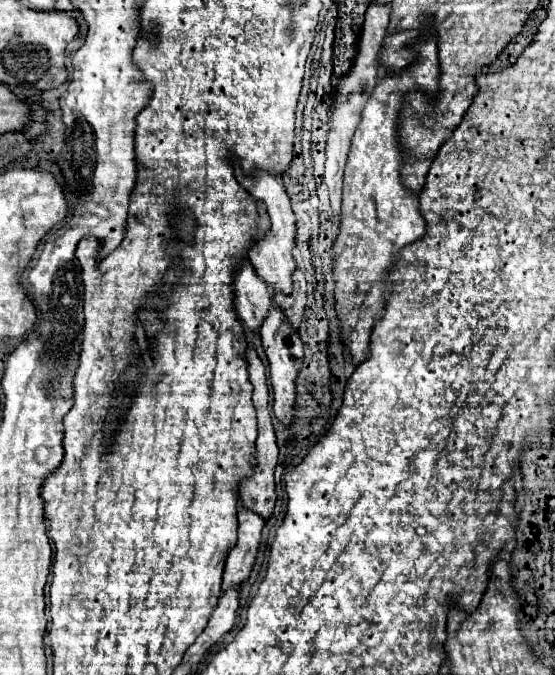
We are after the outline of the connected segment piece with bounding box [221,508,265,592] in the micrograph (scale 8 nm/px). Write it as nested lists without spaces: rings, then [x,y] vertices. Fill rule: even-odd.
[[[245,508],[239,510],[239,538],[235,548],[227,556],[223,586],[221,586],[223,592],[227,592],[229,588],[241,586],[249,578],[255,566],[263,524],[265,522],[251,510],[245,510]]]

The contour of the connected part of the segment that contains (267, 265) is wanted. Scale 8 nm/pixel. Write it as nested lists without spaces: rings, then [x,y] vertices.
[[[235,162],[235,170],[237,170],[237,180],[241,180],[241,184],[245,186],[245,190],[253,196],[265,202],[267,212],[271,216],[271,230],[269,234],[261,240],[253,244],[253,250],[249,254],[249,262],[253,266],[253,270],[257,272],[257,276],[271,286],[271,294],[283,292],[289,294],[293,290],[293,272],[295,272],[295,258],[293,258],[293,248],[295,248],[295,214],[291,210],[289,204],[289,196],[285,192],[285,186],[279,178],[267,174],[267,172],[257,172],[253,178],[247,178],[241,174],[239,162]]]

